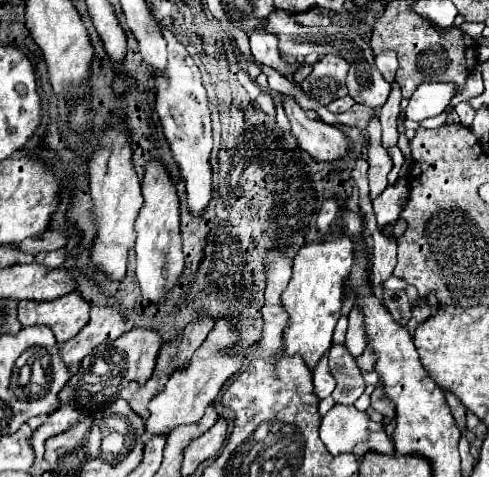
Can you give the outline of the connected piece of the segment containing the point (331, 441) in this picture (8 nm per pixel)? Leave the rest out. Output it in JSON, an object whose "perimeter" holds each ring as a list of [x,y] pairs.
{"perimeter":[[[335,404],[321,420],[321,440],[323,444],[327,446],[327,450],[333,454],[333,456],[339,456],[339,454],[345,454],[345,452],[351,452],[355,456],[363,456],[367,454],[369,450],[377,450],[381,454],[391,454],[395,448],[391,444],[391,440],[387,438],[385,430],[381,424],[373,422],[367,412],[359,412],[355,406],[349,406],[349,404]]]}

